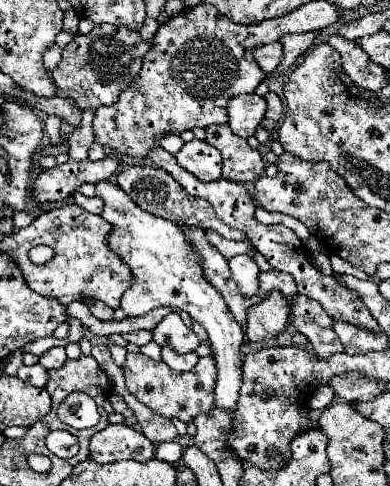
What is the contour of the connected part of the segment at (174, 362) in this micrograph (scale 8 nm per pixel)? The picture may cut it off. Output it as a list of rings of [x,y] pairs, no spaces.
[[[162,348],[162,360],[172,368],[172,370],[176,370],[176,372],[188,372],[191,370],[197,363],[199,357],[196,352],[192,352],[192,354],[176,354],[174,350],[170,350],[170,348]]]

